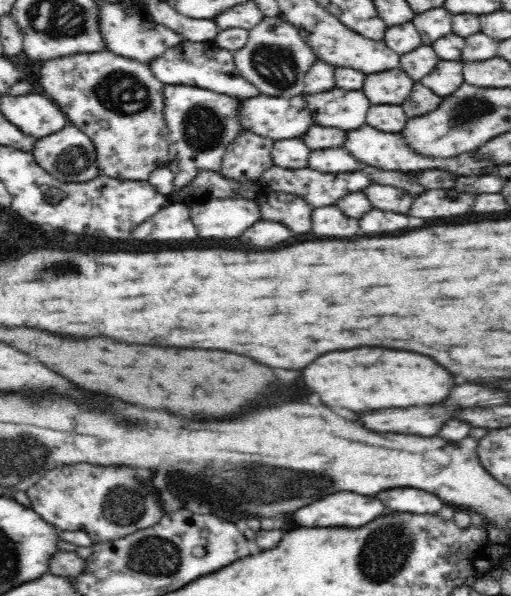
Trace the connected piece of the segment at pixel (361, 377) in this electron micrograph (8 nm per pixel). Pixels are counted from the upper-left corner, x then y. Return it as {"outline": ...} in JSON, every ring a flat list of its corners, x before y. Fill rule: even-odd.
{"outline":[[388,348,328,352,316,358,316,362,312,362,302,372,308,390,318,392,326,406,342,406,352,412,436,404,444,400,454,386,452,374,438,366,432,358],[374,354,378,356,374,358],[368,358,372,358,372,362]]}

